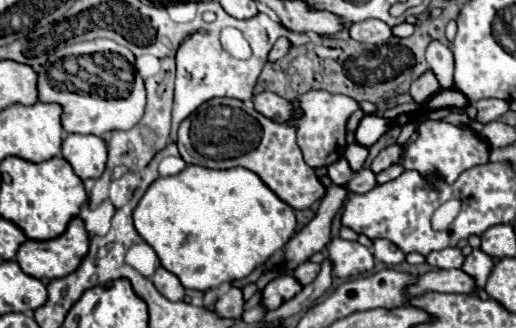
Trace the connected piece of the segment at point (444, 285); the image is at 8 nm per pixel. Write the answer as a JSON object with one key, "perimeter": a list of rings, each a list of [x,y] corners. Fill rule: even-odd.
{"perimeter":[[[450,268],[450,270],[432,270],[418,278],[418,284],[408,288],[408,296],[420,296],[422,292],[460,292],[460,294],[472,294],[476,292],[480,298],[488,298],[484,290],[478,290],[472,276],[468,276],[462,268]]]}

